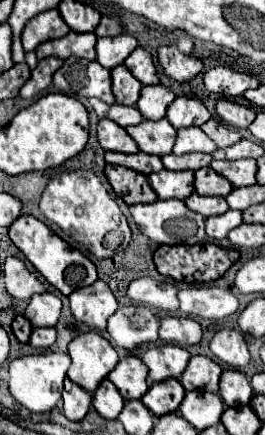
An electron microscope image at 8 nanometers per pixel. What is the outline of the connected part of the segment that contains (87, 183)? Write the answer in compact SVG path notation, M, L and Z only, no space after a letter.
M78 169L54 177L40 197L40 211L62 231L74 235L74 239L98 259L112 257L130 243L130 227L126 217L92 171Z

